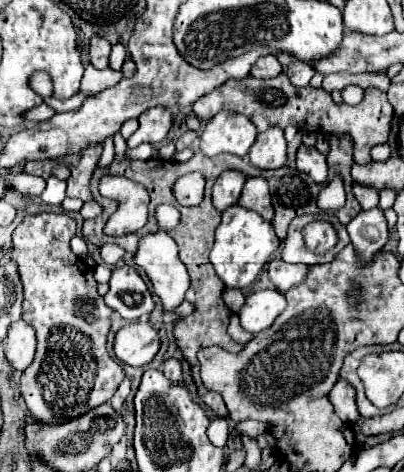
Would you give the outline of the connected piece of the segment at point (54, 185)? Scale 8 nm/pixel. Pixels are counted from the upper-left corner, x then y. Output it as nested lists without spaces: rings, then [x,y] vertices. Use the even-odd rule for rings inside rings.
[[[51,176],[47,179],[47,187],[41,193],[41,199],[47,205],[61,205],[61,201],[66,198],[66,182],[62,182]]]

